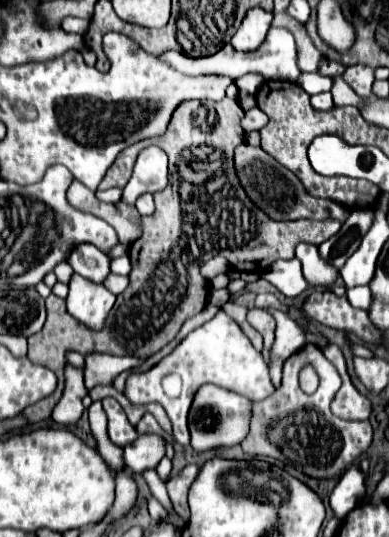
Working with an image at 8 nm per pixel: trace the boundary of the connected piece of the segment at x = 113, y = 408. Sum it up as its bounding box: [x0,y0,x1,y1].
[101,398,139,446]

